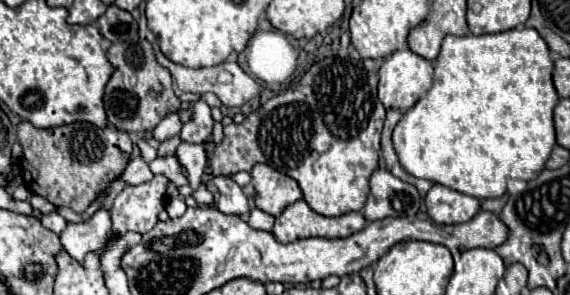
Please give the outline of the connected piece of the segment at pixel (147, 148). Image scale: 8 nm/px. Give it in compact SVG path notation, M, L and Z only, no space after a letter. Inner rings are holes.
M140 136L134 140L134 143L137 144L137 146L140 149L141 156L144 161L150 162L157 158L157 151L154 147L152 147L147 141L143 140Z

